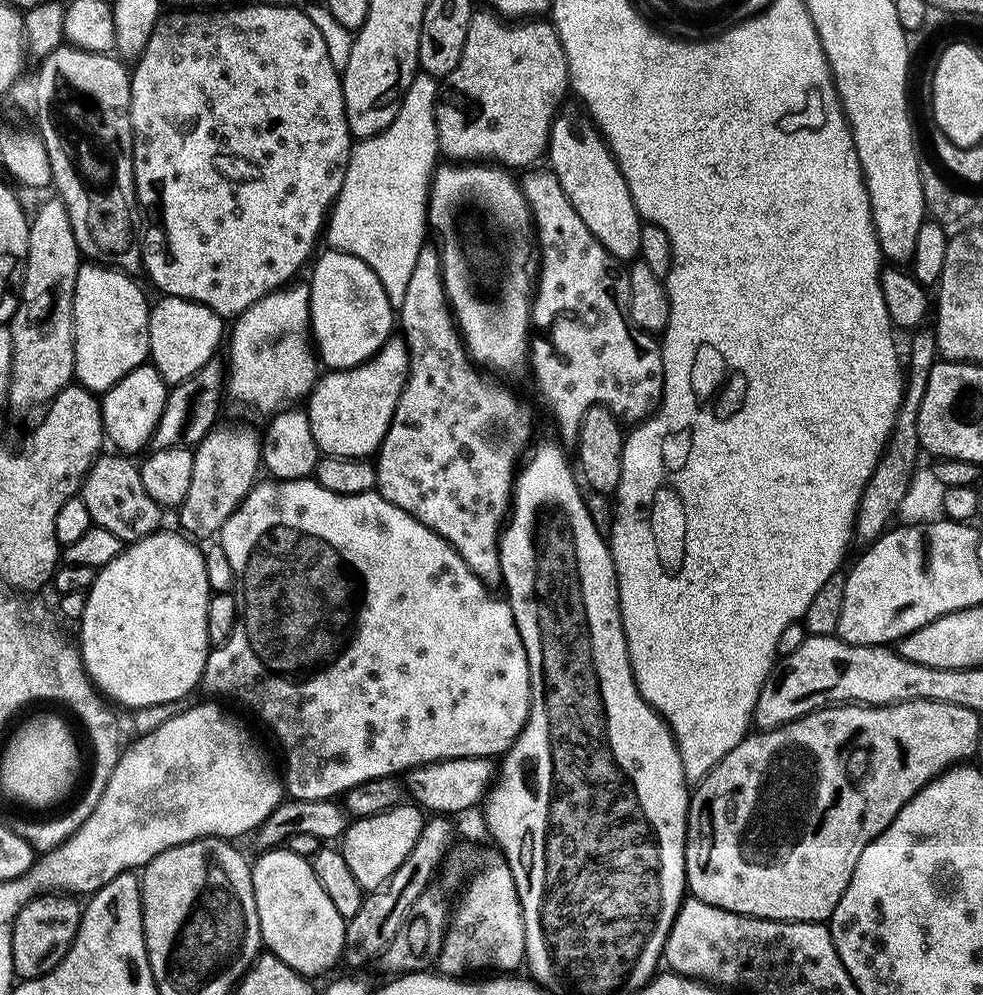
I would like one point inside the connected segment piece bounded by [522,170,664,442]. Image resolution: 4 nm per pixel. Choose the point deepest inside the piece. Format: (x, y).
(591, 354)

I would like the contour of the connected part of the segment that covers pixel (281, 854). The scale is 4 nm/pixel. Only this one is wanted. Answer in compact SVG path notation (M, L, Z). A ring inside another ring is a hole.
M268 850L260 861L252 864L254 898L258 902L258 918L264 935L264 947L271 955L278 957L286 966L305 978L317 978L328 972L336 963L343 961L348 947L348 921L338 914L330 894L322 890L318 874L312 869L312 860L304 860L298 854L287 850Z

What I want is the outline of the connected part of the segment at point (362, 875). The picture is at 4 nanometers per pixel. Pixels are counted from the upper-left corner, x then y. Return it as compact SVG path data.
M408 802L389 812L349 823L348 830L342 837L342 851L346 866L350 866L354 878L358 878L358 886L362 886L365 893L377 892L390 878L394 878L406 858L410 858L425 823L425 813Z

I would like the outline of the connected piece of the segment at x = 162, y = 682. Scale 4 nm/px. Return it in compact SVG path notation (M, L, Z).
M161 530L153 536L148 536L144 540L125 547L124 553L117 560L110 562L95 573L96 581L92 584L92 590L90 589L87 593L85 616L78 624L78 629L80 629L78 651L84 658L84 669L88 672L88 677L113 705L121 704L124 708L160 708L163 704L176 704L179 700L186 699L195 688L199 689L204 679L208 658L214 647L213 640L208 633L208 615L214 591L211 588L210 578L207 577L205 553L199 552L195 548L197 545L188 536L179 531L176 532Z

